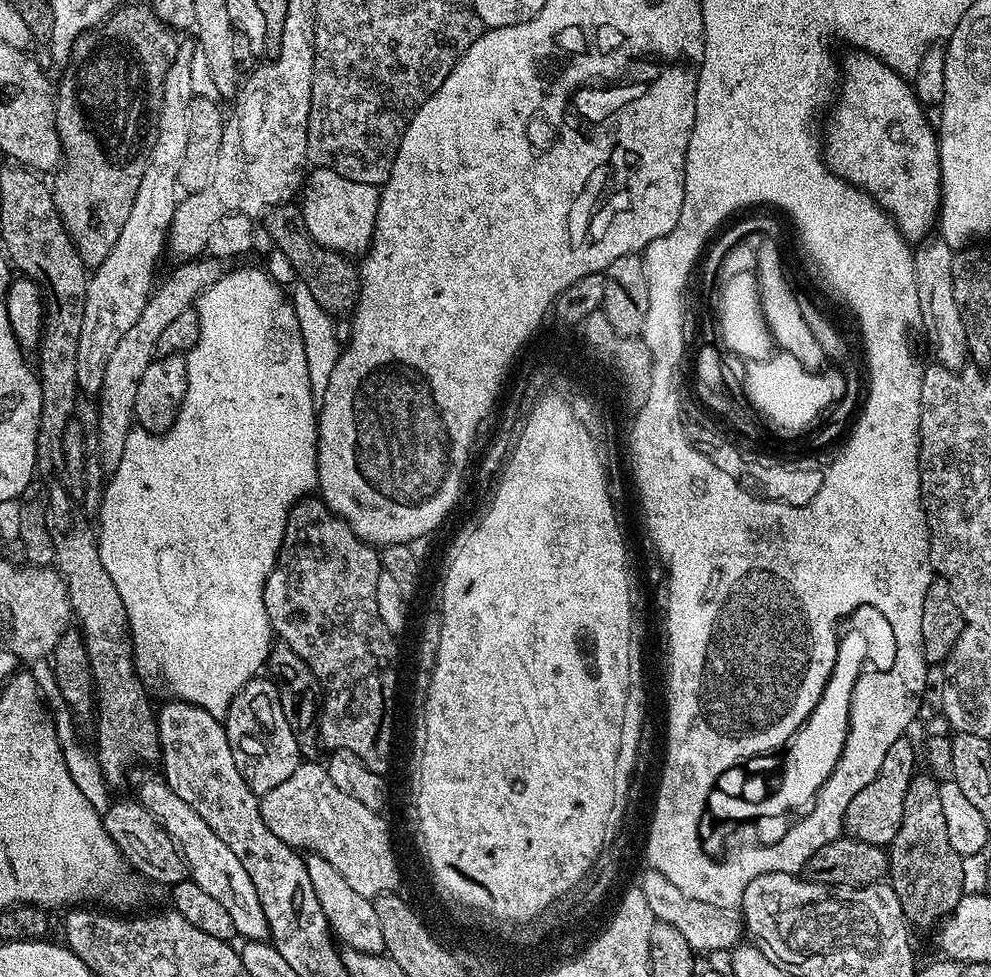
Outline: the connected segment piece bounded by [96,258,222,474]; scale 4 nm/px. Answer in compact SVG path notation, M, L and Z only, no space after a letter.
M193 258L187 262L177 263L176 270L151 293L145 304L145 309L130 330L122 336L122 340L114 349L106 362L105 377L98 395L100 408L98 410L98 453L100 469L111 474L116 471L125 449L126 438L132 431L135 419L134 398L138 394L138 378L142 378L146 366L157 359L156 343L162 335L162 330L178 318L182 310L193 307L212 283L222 275L221 261L215 258Z

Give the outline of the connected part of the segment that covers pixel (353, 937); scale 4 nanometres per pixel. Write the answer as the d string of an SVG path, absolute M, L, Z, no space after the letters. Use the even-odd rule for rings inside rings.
M315 854L305 859L304 865L310 874L310 886L314 886L318 902L322 906L322 914L326 914L328 926L332 929L333 937L338 938L344 948L353 948L359 952L384 952L384 939L382 938L382 925L378 923L375 903L369 897L357 894L349 886L346 878L326 862L326 858Z

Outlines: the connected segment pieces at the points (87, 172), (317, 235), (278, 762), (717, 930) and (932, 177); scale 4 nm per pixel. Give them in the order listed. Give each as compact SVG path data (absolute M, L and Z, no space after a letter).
M121 3L119 8L107 16L104 21L96 25L88 32L83 32L72 44L72 53L68 55L66 63L63 65L64 77L60 80L59 90L55 93L54 103L56 106L56 129L60 135L60 151L62 153L62 163L56 169L50 180L50 191L52 201L56 204L58 214L64 223L64 229L70 234L78 254L82 258L85 266L97 266L106 259L111 252L111 247L118 241L118 236L122 231L122 226L130 215L130 208L134 204L135 192L138 190L142 179L142 172L145 169L146 158L150 154L151 146L156 140L156 119L160 108L160 95L163 90L163 78L166 77L166 70L169 69L178 43L178 36L173 29L154 14L154 10L147 4Z
M313 167L302 185L304 201L298 204L304 228L314 242L345 258L356 258L367 251L376 225L377 202L380 188L342 178L329 168Z
M271 679L252 680L233 698L228 708L226 727L238 774L242 774L246 786L254 793L274 790L274 786L286 782L302 762L298 742L290 730L290 722L286 722L286 714L282 714L278 690Z
M652 870L651 874L642 878L642 892L651 912L664 924L674 926L686 942L690 942L693 952L720 952L739 945L742 940L742 924L739 919L727 916L725 909L718 904L698 902L698 898L690 898L690 894L682 894L674 882L670 882L661 871Z
M859 50L853 51L851 54L853 56L848 56L845 60L842 60L842 79L838 84L838 99L830 108L832 121L829 122L828 129L823 129L822 132L824 163L828 165L828 169L834 175L847 180L849 184L853 184L860 191L867 192L892 217L892 220L895 222L897 228L899 228L900 233L903 234L905 240L909 242L923 241L931 233L928 232L931 228L933 231L940 211L940 141L937 129L933 125L932 128L928 125L928 120L924 117L924 112L926 112L925 105L921 104L913 91L913 85L905 77L899 76L893 68L883 64L877 56Z

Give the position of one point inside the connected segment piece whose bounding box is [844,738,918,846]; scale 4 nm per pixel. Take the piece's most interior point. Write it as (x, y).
(874, 814)

